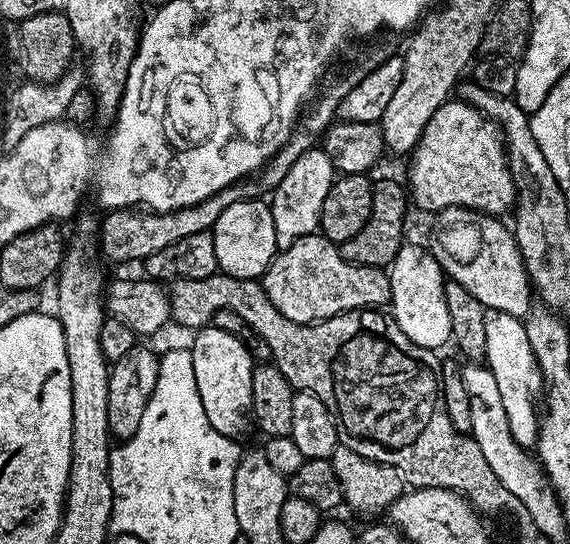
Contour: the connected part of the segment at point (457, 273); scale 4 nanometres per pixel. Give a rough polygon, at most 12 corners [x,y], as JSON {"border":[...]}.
{"border":[[435,213],[432,248],[387,269],[390,315],[423,348],[453,339],[444,286],[527,317],[534,289],[511,227]]}

